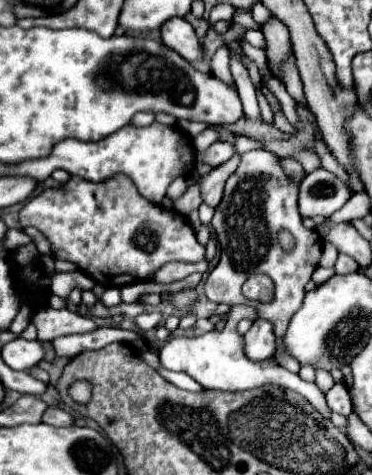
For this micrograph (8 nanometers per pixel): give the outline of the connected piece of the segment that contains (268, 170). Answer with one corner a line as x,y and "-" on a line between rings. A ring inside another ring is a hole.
258,149
240,155
238,169
226,181
224,197
222,203
216,207
212,227
220,241
222,253
218,265
206,277
204,283
206,297
214,303
226,303
228,307
234,305
254,307
256,319
266,319
274,325
276,363
298,375
300,363
286,353
284,333
288,329
290,317
300,309
304,299
304,285
310,281
322,257
322,237
302,225
302,217
298,213
298,187
282,171
278,157
274,153
-
280,229
288,229
294,235
296,247
292,253
284,253
280,249
276,239
-
252,273
264,273
274,281
276,295
272,299
272,307
258,301
250,301
242,295
242,285

